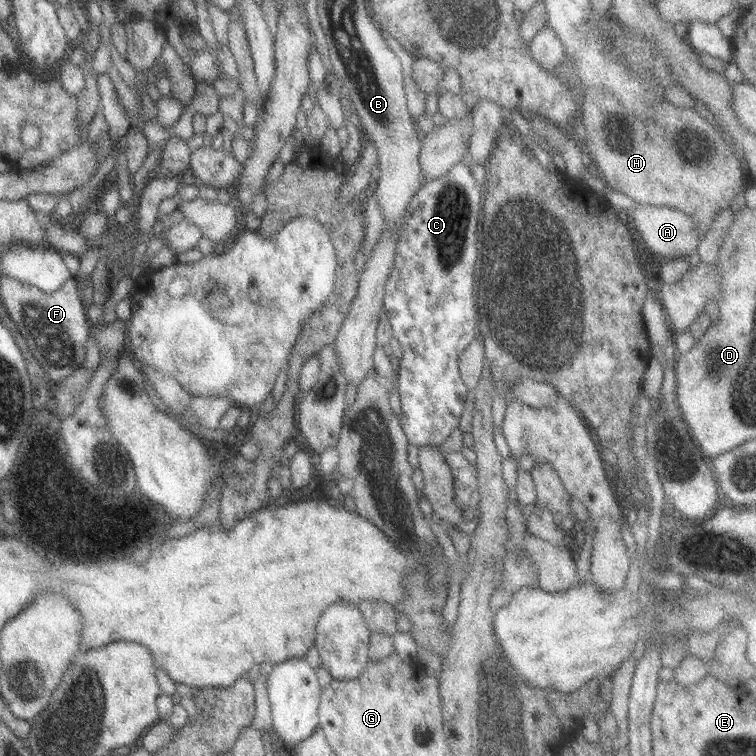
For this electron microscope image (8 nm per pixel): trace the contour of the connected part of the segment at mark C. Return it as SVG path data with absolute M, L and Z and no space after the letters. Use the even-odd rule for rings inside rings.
M466 161L456 162L445 174L441 175L435 180L424 181L421 188L411 197L405 209L402 222L398 228L395 243L395 258L393 258L393 268L389 272L387 282L385 282L384 296L382 298L382 313L387 315L387 322L389 330L391 330L391 337L397 340L400 346L400 355L397 357L399 362L395 363L396 388L399 392L399 408L401 416L398 418L400 427L404 432L406 441L411 446L422 447L432 446L436 447L442 444L449 436L449 433L458 425L458 420L464 409L464 400L468 395L468 390L464 382L460 379L458 373L458 356L459 353L478 338L478 316L475 312L475 302L473 302L473 272L475 272L475 262L477 262L477 220L480 217L480 210L482 207L482 197L484 196L482 184L477 182L469 171L469 166Z

